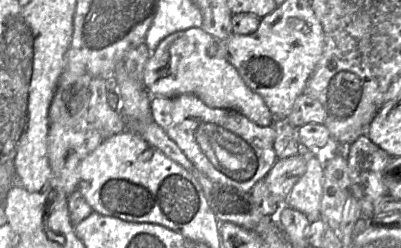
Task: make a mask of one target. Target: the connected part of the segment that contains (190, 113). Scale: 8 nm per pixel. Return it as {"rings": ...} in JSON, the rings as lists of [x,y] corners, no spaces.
{"rings":[[[193,94],[152,96],[151,112],[155,122],[193,165],[214,182],[250,192],[278,159],[274,148],[276,130],[272,125],[257,125],[235,110],[211,108]]]}

